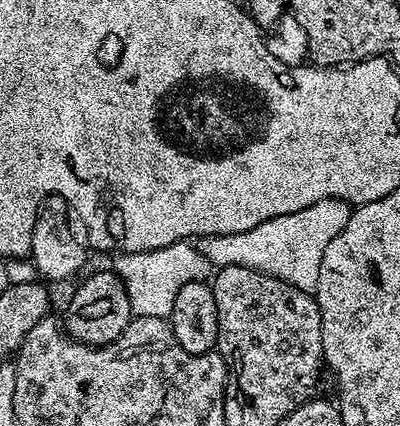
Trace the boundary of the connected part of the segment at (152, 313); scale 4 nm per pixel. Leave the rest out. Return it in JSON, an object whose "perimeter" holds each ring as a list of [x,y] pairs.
{"perimeter":[[[191,242],[170,244],[144,252],[121,252],[114,260],[113,271],[123,280],[132,313],[145,318],[167,320],[173,314],[173,302],[181,286],[189,286],[189,282],[207,282],[213,276],[209,258],[205,258],[205,254],[201,254],[201,250],[197,250]]]}

